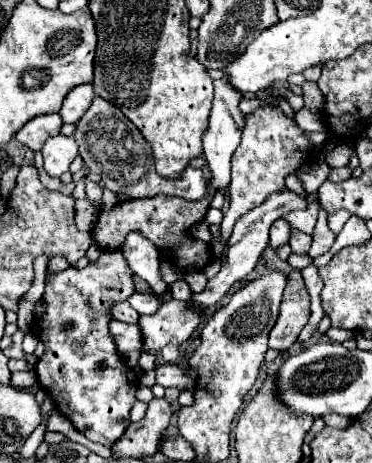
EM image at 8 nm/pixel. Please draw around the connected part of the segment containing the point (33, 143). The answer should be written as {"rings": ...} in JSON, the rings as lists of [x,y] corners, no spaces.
{"rings":[[[40,115],[40,117],[34,117],[32,121],[28,121],[28,125],[24,125],[24,129],[20,129],[16,139],[20,143],[24,143],[26,147],[30,147],[34,153],[38,153],[42,149],[44,141],[48,137],[58,135],[60,129],[62,129],[60,115]]]}

